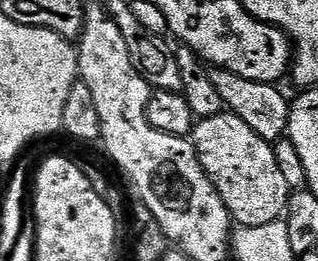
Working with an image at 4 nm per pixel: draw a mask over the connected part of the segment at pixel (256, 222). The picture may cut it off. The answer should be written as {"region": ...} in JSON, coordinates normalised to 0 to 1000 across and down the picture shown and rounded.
{"region":[[[698,429],[610,479],[601,540],[645,670],[676,705],[723,839],[748,870],[824,866],[874,847],[909,801],[903,686],[865,613],[858,559],[814,506],[764,475],[752,444]]]}

